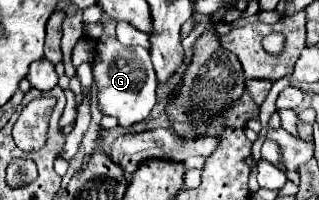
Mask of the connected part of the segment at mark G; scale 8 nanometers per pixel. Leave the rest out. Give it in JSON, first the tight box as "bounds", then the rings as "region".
{"bounds":[93,38,157,126],"region":[[[115,38],[97,40],[93,76],[97,80],[97,98],[103,114],[115,116],[119,126],[131,126],[145,120],[157,102],[157,78],[153,72],[151,56],[145,48],[125,48]]]}

